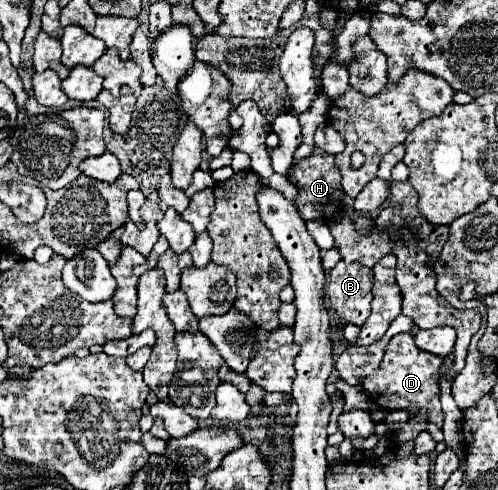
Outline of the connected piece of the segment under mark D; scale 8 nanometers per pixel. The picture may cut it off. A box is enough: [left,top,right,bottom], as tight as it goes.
[363,334,443,428]

